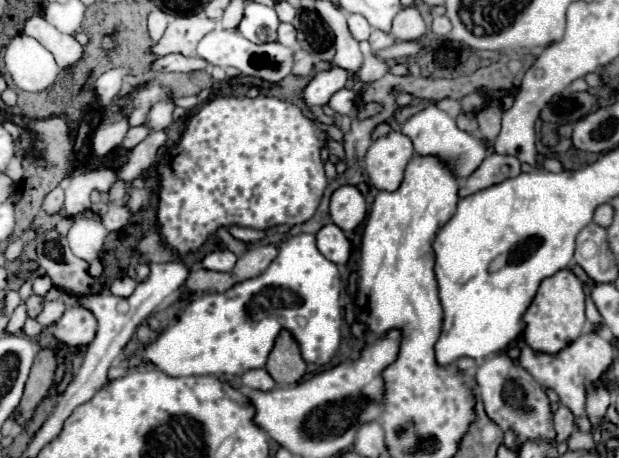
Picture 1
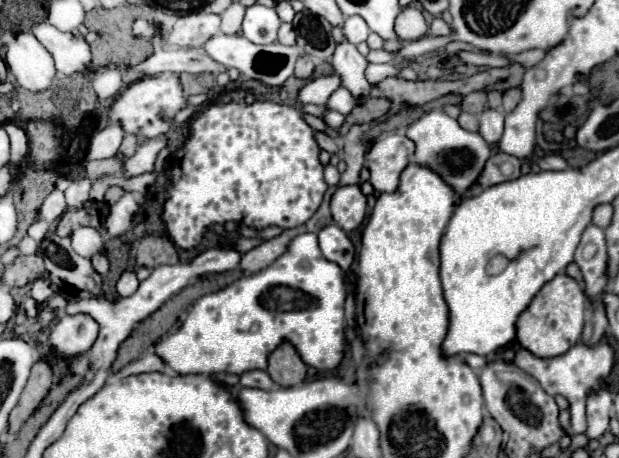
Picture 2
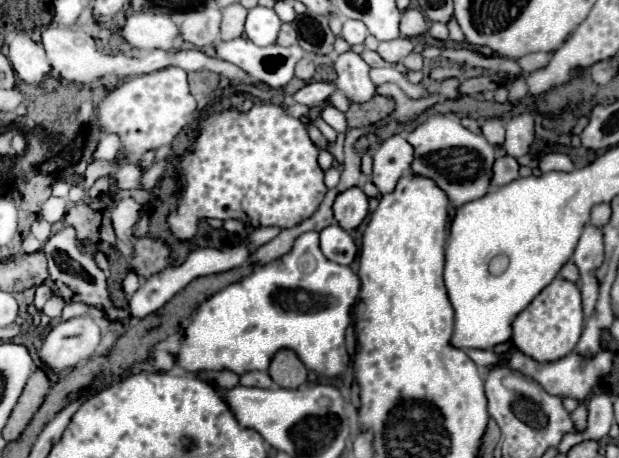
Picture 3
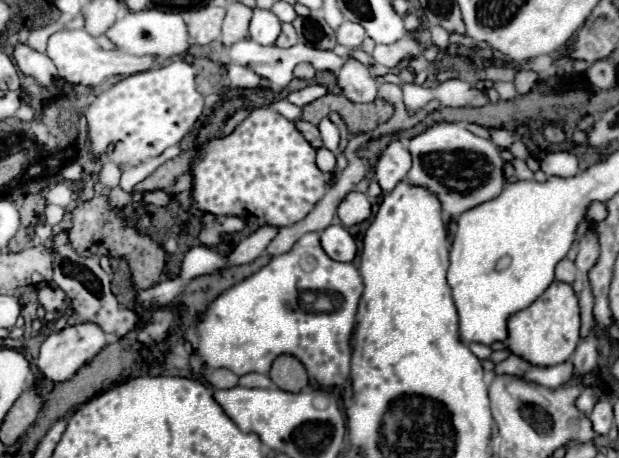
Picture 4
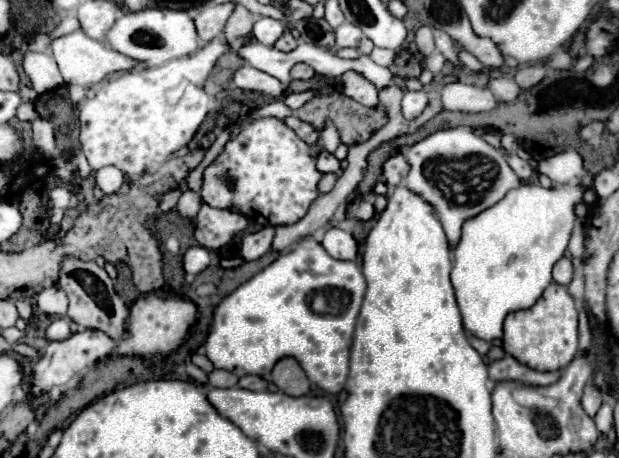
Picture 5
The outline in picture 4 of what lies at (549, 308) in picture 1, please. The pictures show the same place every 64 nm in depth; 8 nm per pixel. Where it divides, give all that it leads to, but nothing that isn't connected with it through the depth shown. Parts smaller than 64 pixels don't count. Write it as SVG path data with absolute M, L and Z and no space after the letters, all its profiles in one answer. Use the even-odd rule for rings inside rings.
M552 282L546 292L526 310L520 310L508 318L506 348L536 366L556 366L568 362L580 342L580 312L578 296L570 284Z

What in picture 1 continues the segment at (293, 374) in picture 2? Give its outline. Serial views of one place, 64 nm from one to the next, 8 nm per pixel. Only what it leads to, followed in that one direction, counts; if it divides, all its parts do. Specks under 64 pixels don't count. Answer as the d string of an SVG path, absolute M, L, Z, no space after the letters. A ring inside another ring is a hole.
M282 330L282 334L278 336L278 340L268 356L266 370L274 378L274 382L280 386L298 384L302 380L302 376L306 372L306 362L302 360L298 344L290 332Z

